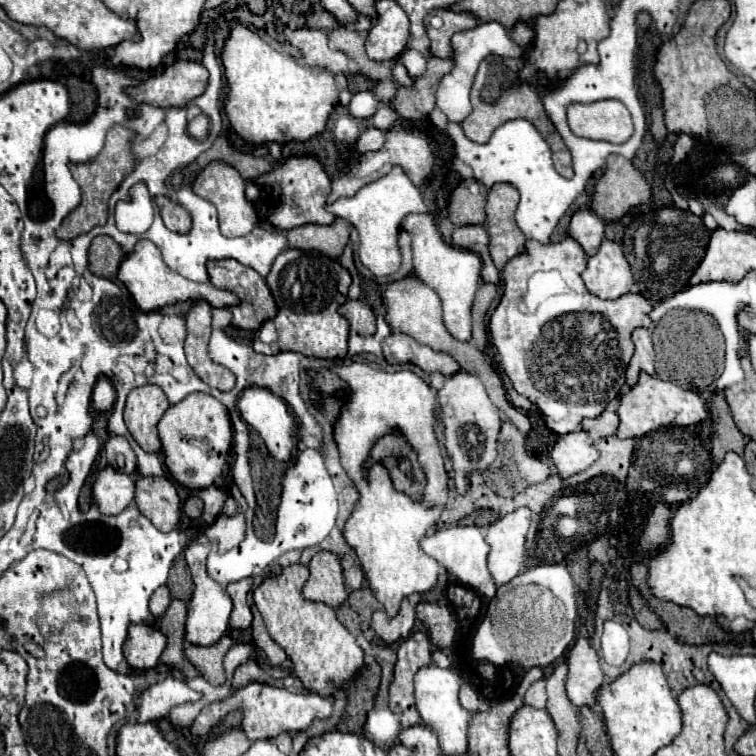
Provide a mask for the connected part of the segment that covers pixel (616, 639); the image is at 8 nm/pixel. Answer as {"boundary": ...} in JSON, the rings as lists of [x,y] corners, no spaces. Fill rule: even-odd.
{"boundary":[[[605,622],[605,632],[601,636],[603,658],[611,666],[621,666],[629,654],[629,636],[619,622]]]}

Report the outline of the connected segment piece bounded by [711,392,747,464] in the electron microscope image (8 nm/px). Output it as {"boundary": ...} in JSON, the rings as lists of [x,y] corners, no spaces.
{"boundary":[[[715,392],[711,396],[711,406],[713,406],[713,418],[715,418],[715,434],[713,434],[713,446],[711,446],[713,462],[721,464],[729,450],[743,456],[747,436],[743,436],[735,426],[723,392]]]}

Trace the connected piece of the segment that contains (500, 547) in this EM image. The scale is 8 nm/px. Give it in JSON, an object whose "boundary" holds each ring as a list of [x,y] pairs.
{"boundary":[[[517,508],[515,512],[499,518],[487,530],[489,552],[489,572],[495,584],[511,582],[523,568],[525,556],[525,534],[531,524],[531,510]]]}

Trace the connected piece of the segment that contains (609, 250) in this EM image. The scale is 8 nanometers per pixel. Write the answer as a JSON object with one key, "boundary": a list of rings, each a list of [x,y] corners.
{"boundary":[[[603,240],[599,252],[589,258],[583,282],[587,290],[599,298],[619,298],[629,294],[633,288],[633,276],[621,246]]]}

